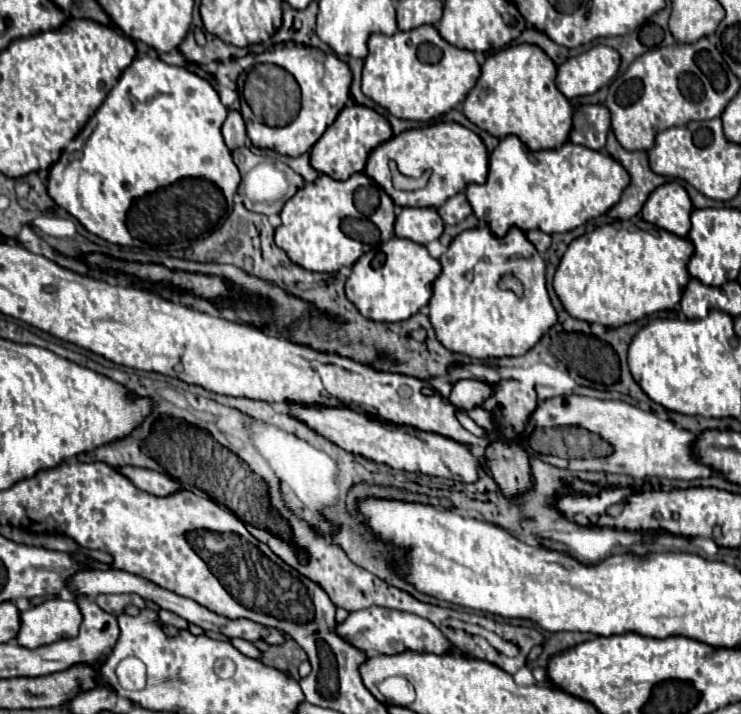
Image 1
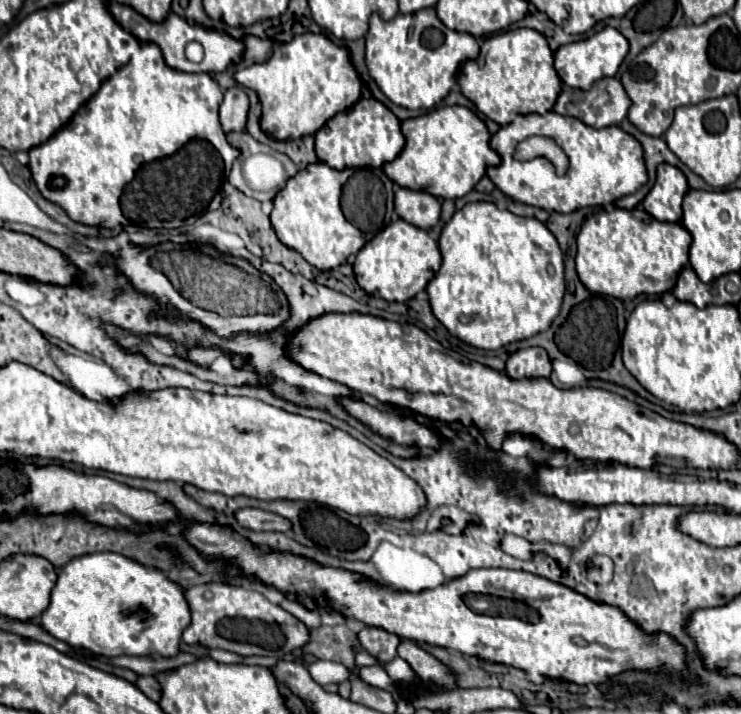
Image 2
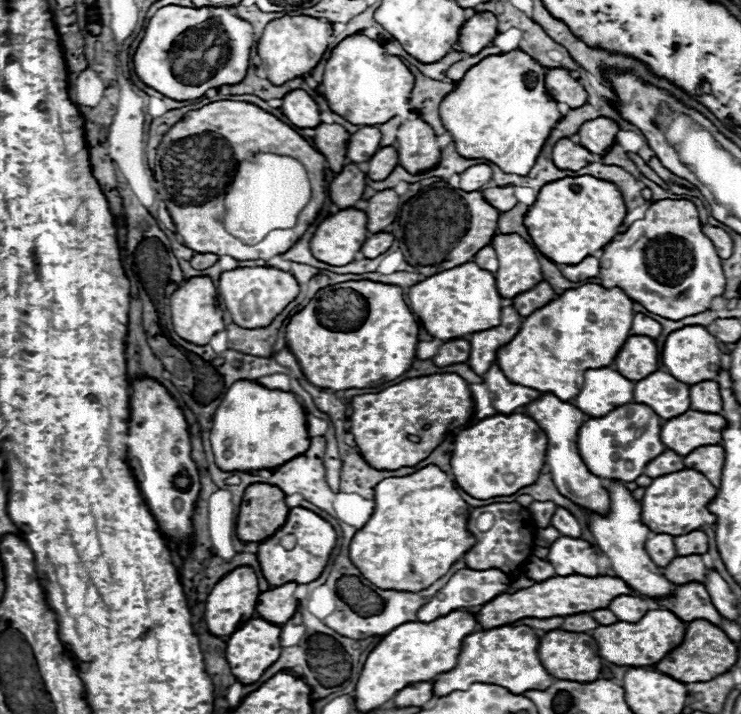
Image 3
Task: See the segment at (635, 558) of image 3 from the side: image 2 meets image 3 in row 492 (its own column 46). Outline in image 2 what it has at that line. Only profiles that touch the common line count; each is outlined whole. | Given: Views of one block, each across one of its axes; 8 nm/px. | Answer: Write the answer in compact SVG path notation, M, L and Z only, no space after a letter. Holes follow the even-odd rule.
M96 552L96 554L86 554L86 556L78 556L78 558L72 558L60 572L58 572L58 582L56 586L52 588L52 602L50 606L46 608L46 612L42 612L40 616L40 622L42 622L42 628L52 634L56 640L62 640L70 646L76 646L76 648L84 648L84 650L90 650L94 654L100 654L100 656L164 656L164 658L170 658L170 656L176 656L178 654L178 644L180 644L180 636L182 636L182 630L190 624L190 610L188 610L188 604L184 600L184 594L182 594L182 586L178 586L178 582L172 582L168 580L162 572L156 572L152 568L144 568L140 566L138 562L118 554L118 556L112 556L114 552Z

